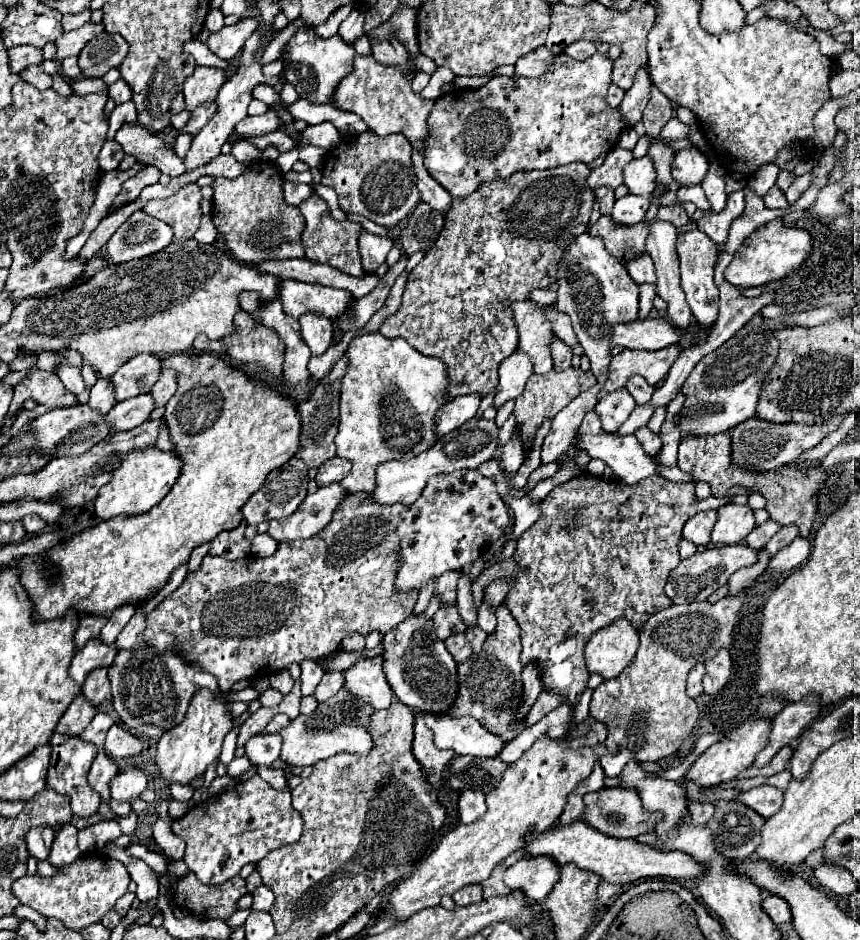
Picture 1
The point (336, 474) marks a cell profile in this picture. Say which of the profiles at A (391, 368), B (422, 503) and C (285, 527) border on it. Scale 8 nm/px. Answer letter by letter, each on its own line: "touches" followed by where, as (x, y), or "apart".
A: touches (350, 467)
B: apart
C: touches (328, 484)

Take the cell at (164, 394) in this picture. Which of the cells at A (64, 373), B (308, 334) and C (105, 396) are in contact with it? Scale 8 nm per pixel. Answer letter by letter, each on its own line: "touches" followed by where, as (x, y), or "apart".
A: apart
B: apart
C: apart

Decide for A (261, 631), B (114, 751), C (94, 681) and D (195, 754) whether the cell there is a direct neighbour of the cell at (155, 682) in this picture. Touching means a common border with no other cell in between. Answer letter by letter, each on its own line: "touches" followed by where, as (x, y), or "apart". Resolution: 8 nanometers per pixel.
A: touches (187, 661)
B: touches (129, 731)
C: touches (109, 683)
D: touches (187, 708)

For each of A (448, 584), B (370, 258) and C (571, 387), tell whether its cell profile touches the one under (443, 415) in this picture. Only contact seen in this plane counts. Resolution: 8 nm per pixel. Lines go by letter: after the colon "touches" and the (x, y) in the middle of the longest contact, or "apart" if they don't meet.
A: apart
B: apart
C: apart

